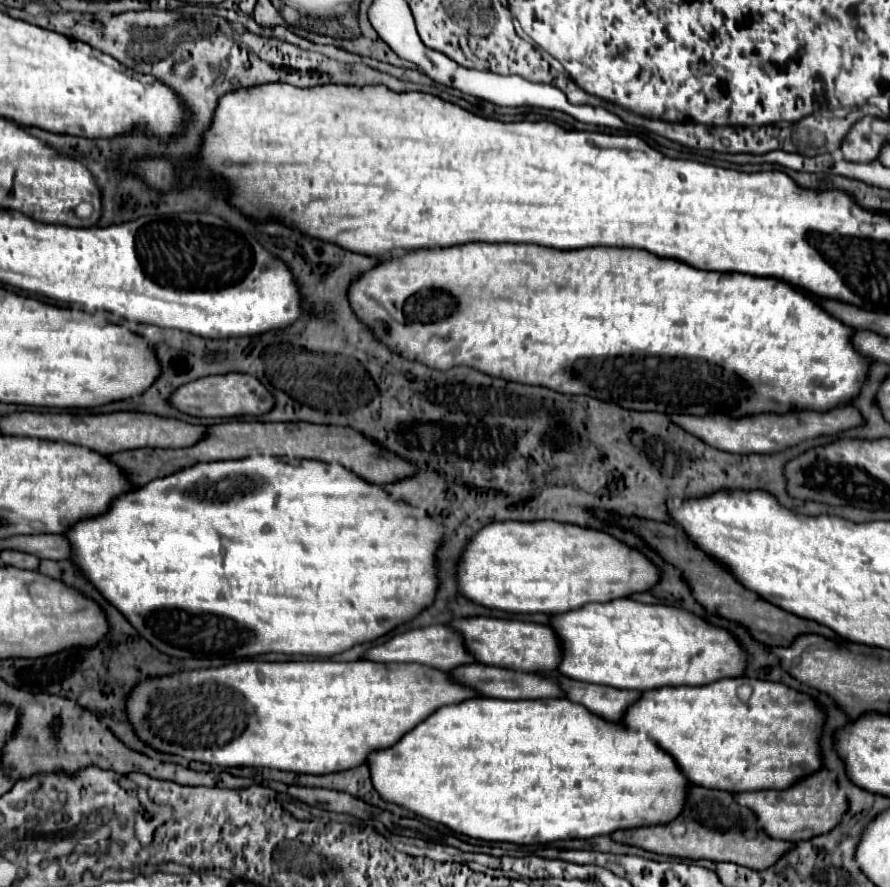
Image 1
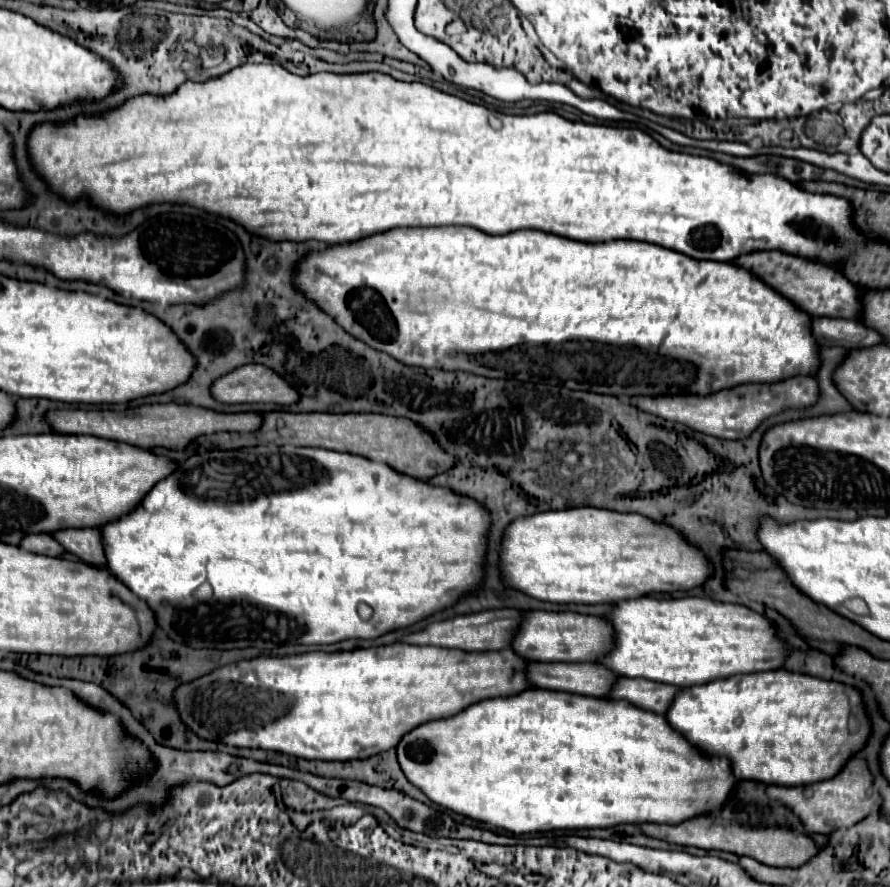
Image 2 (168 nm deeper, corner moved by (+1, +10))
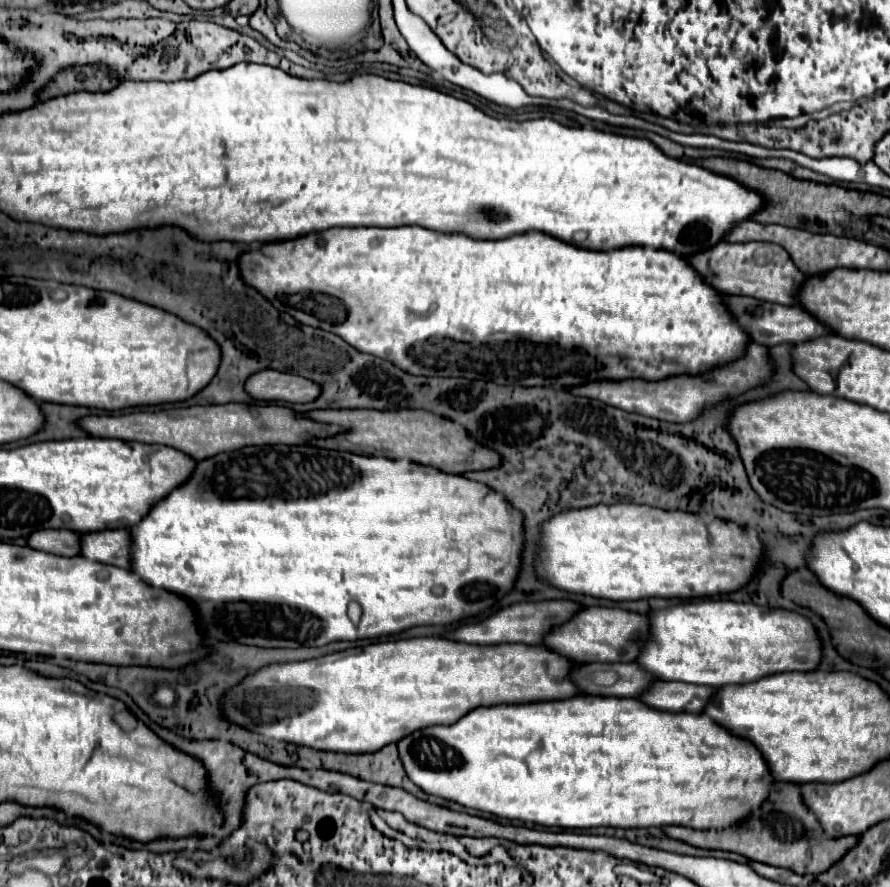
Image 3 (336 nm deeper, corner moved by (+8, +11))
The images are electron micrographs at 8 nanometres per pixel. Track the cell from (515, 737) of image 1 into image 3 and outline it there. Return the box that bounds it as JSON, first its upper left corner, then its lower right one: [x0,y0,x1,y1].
[398,696,774,828]

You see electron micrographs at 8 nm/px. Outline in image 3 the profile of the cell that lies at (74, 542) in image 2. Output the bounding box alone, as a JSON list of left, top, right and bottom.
[82,530,130,568]

